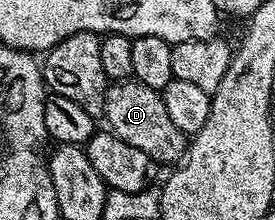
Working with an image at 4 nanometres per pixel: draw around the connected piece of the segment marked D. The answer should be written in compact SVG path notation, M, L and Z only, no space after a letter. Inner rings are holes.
M135 78L118 80L107 85L104 94L104 115L108 120L107 127L122 142L130 142L142 154L149 156L157 165L175 165L184 159L184 151L188 148L189 137L184 135L170 118L166 110L166 102L161 93L155 92L150 86L142 86Z

